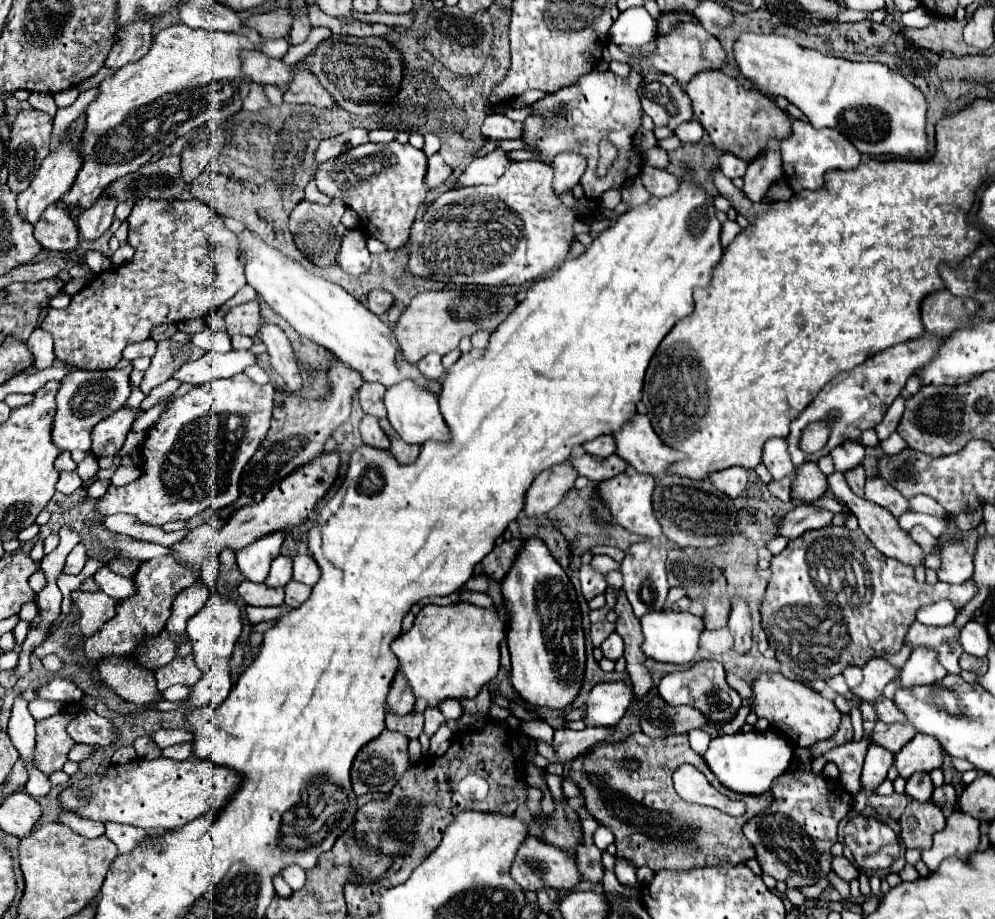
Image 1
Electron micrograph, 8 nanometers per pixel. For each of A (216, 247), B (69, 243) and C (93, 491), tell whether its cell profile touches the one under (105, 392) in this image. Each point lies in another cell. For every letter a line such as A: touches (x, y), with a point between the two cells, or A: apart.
A: touches (93, 369)
B: apart
C: apart

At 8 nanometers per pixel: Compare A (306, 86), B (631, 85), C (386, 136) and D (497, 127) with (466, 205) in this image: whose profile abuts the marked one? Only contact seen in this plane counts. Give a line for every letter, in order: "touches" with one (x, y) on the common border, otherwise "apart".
A: apart
B: touches (591, 198)
C: apart
D: apart

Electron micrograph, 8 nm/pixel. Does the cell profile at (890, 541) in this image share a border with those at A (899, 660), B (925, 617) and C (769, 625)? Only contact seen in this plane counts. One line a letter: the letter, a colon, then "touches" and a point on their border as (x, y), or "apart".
A: apart
B: apart
C: touches (882, 552)

